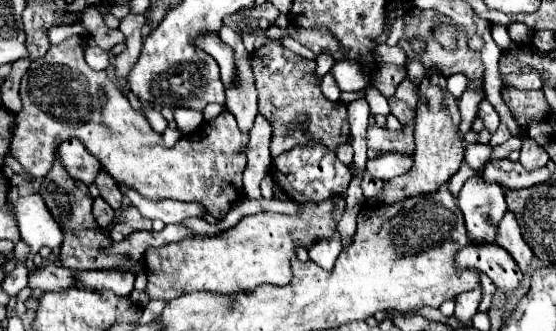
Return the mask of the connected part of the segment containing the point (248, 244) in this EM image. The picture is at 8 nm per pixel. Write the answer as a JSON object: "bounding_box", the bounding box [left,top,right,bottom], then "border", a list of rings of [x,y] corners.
{"bounding_box":[144,193,342,301],"border":[[[338,193],[338,197],[330,197],[330,201],[320,201],[320,203],[302,203],[298,205],[298,215],[284,215],[284,213],[256,213],[256,215],[248,215],[244,219],[240,219],[236,223],[236,227],[220,233],[220,235],[212,235],[212,237],[206,237],[206,235],[194,235],[194,237],[186,237],[186,241],[178,241],[174,245],[162,245],[158,249],[148,249],[146,255],[144,255],[144,261],[146,261],[146,273],[148,273],[148,287],[146,287],[146,293],[150,295],[150,299],[164,299],[164,301],[170,301],[174,299],[174,293],[194,293],[194,291],[210,291],[210,293],[222,293],[222,295],[234,295],[238,291],[252,291],[254,287],[258,285],[264,285],[264,283],[270,283],[270,285],[286,285],[290,279],[292,279],[292,271],[290,271],[290,259],[296,255],[296,247],[304,247],[308,249],[312,243],[316,243],[318,239],[330,239],[334,235],[334,229],[336,229],[336,221],[334,221],[334,207],[336,207],[336,201],[342,197],[342,193]]]}

